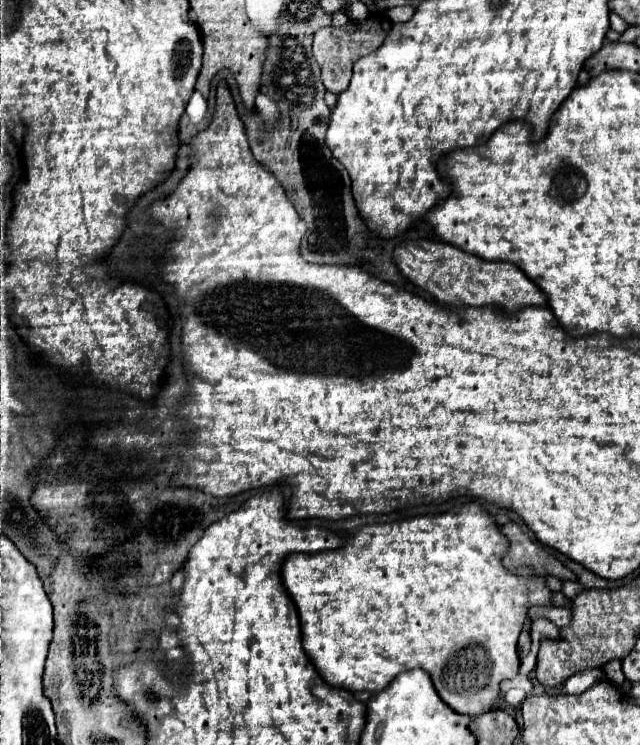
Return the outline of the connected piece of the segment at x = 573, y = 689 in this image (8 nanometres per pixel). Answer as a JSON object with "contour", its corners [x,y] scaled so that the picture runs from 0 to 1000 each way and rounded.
{"contour":[[[939,897],[916,898],[906,901],[900,906],[894,906],[891,911],[884,911],[875,922],[878,933],[894,933],[894,930],[909,930],[916,928],[925,917],[934,917],[938,911],[944,911],[944,903]]]}

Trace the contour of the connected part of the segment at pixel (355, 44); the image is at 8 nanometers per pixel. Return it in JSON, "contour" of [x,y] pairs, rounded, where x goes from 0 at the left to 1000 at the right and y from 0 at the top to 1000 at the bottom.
{"contour":[[[575,20],[569,28],[556,28],[556,26],[544,26],[541,34],[534,36],[503,36],[497,44],[491,44],[491,60],[488,60],[488,68],[491,68],[491,77],[500,87],[500,95],[503,95],[503,111],[509,117],[509,122],[516,125],[534,125],[544,111],[547,111],[547,103],[550,103],[550,87],[581,71],[594,58],[597,52],[603,50],[606,39],[609,39],[609,26],[603,20]]]}

